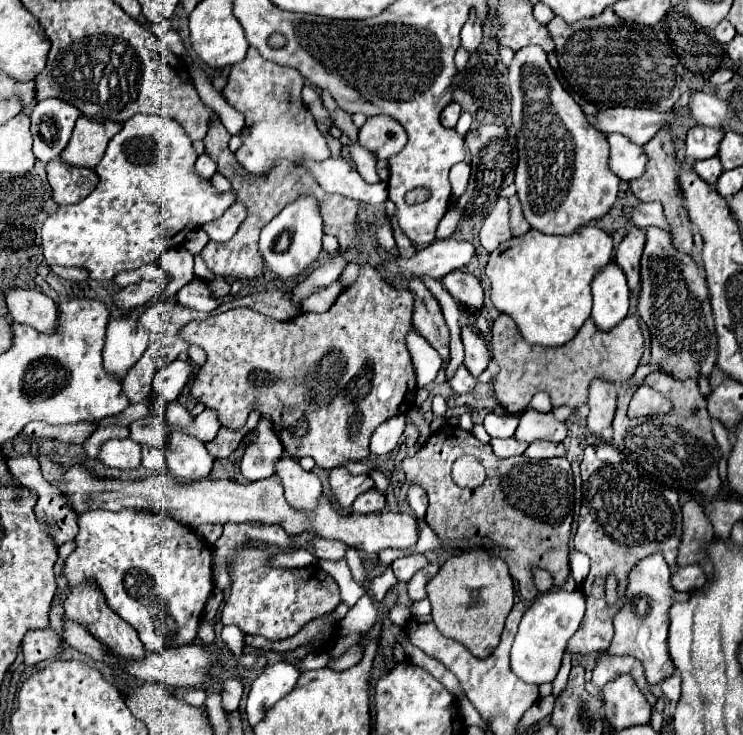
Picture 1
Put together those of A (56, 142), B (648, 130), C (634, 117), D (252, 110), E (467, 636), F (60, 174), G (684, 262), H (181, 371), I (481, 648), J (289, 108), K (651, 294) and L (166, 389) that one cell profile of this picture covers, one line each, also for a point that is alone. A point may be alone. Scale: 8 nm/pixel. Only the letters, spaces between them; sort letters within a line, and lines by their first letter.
A
B C
D J
E I
F
G K
H L

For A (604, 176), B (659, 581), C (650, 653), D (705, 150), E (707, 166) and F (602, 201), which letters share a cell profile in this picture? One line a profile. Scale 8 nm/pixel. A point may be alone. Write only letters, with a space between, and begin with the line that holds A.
A F
B C
D
E

